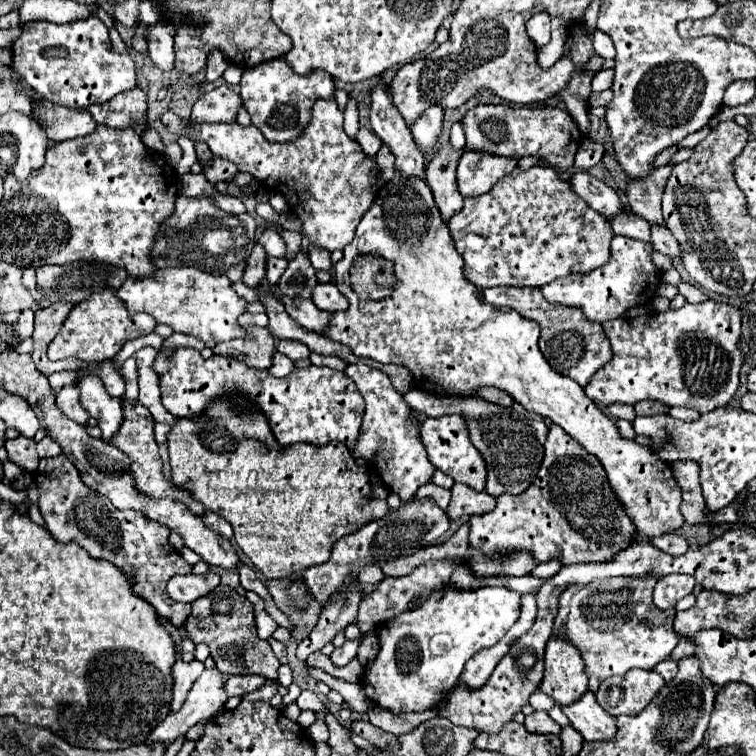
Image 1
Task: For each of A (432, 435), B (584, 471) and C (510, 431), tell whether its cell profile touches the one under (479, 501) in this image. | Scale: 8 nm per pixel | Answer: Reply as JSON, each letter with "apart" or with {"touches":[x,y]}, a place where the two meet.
{"A":{"touches":[469,486]},"B":{"touches":[485,513]},"C":{"touches":[489,494]}}

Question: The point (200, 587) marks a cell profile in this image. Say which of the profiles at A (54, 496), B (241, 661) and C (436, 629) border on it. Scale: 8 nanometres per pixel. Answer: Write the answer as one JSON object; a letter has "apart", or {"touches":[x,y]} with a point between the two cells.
{"A":{"touches":[169,595]},"B":{"touches":[206,594]},"C":"apart"}

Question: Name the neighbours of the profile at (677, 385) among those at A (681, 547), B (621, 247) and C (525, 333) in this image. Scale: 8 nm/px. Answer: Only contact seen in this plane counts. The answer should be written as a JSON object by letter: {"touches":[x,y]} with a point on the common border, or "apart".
{"A":"apart","B":{"touches":[611,319]},"C":{"touches":[590,398]}}

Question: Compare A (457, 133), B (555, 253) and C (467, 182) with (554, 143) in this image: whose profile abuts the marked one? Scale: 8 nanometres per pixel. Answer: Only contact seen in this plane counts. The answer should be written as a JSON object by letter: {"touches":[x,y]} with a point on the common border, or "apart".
{"A":{"touches":[464,131]},"B":{"touches":[550,166]},"C":{"touches":[492,154]}}

